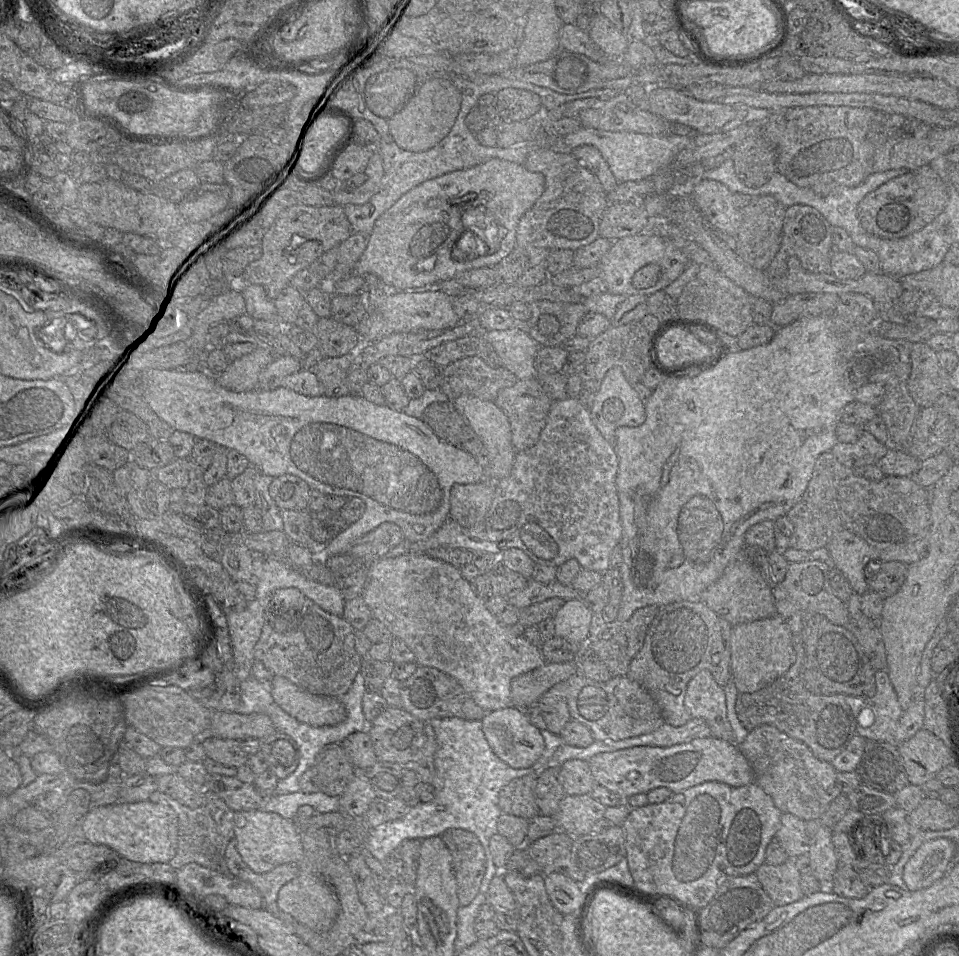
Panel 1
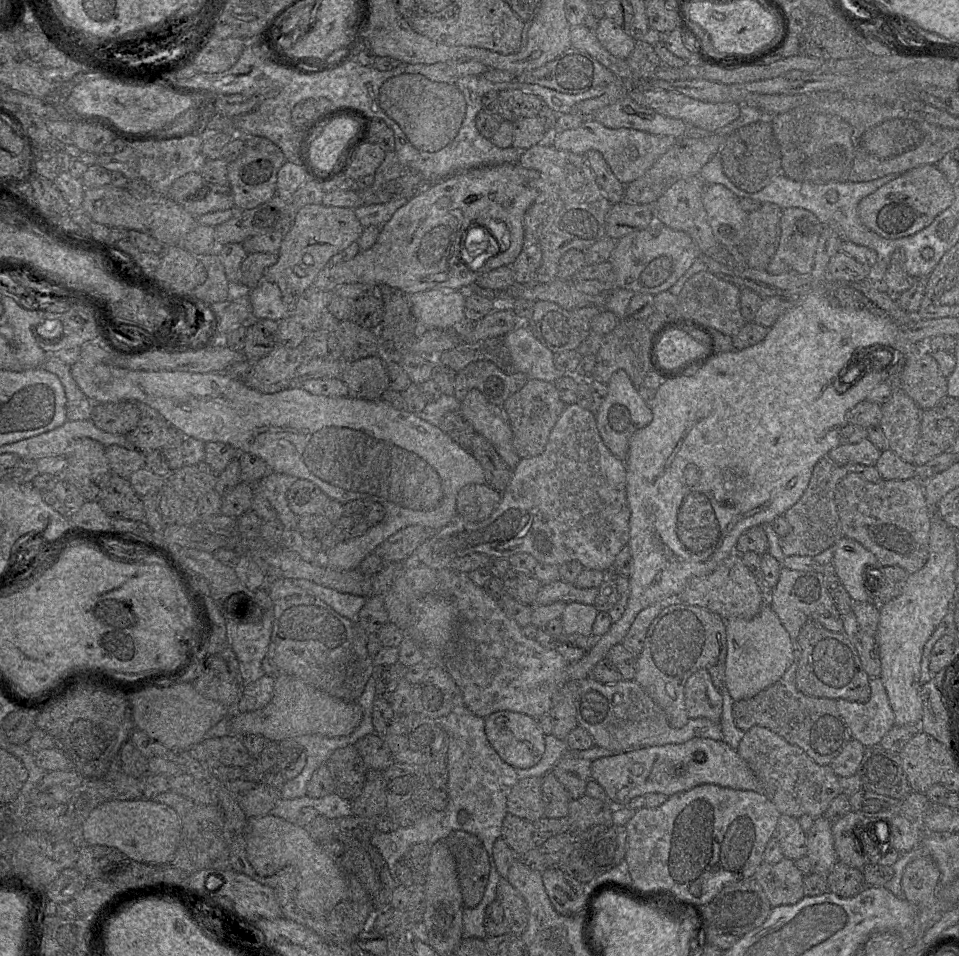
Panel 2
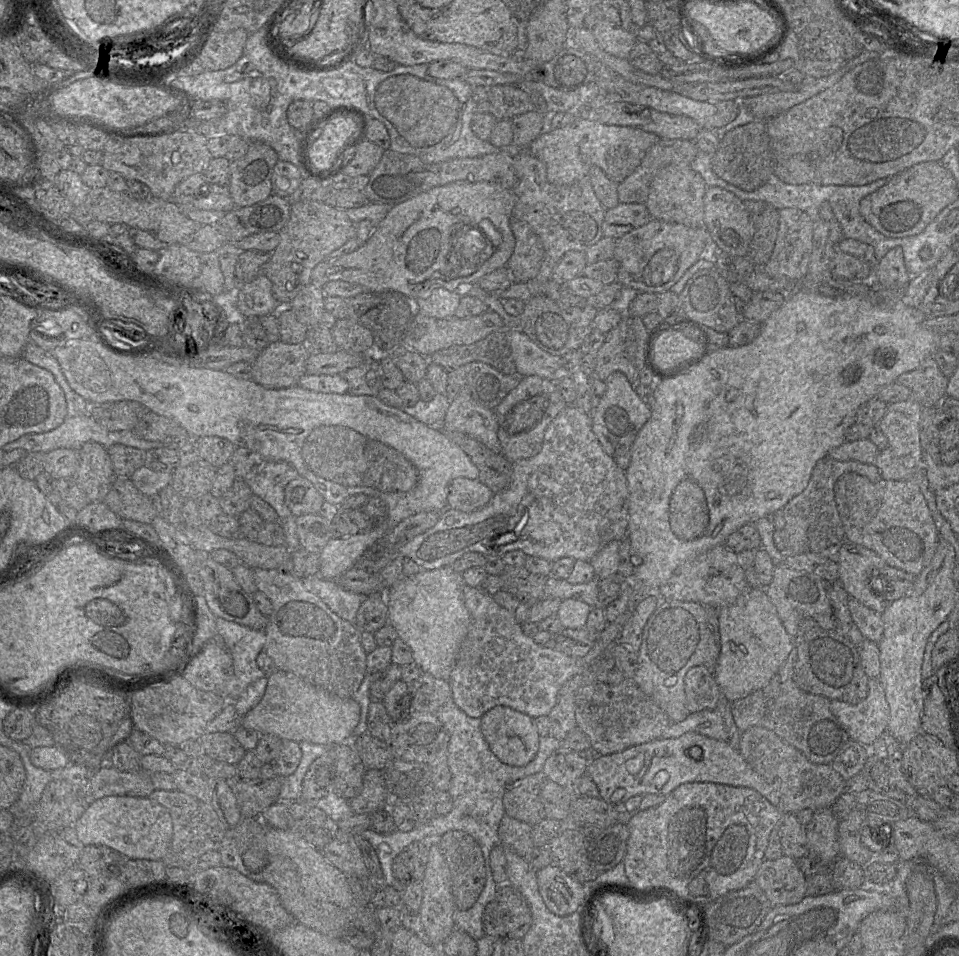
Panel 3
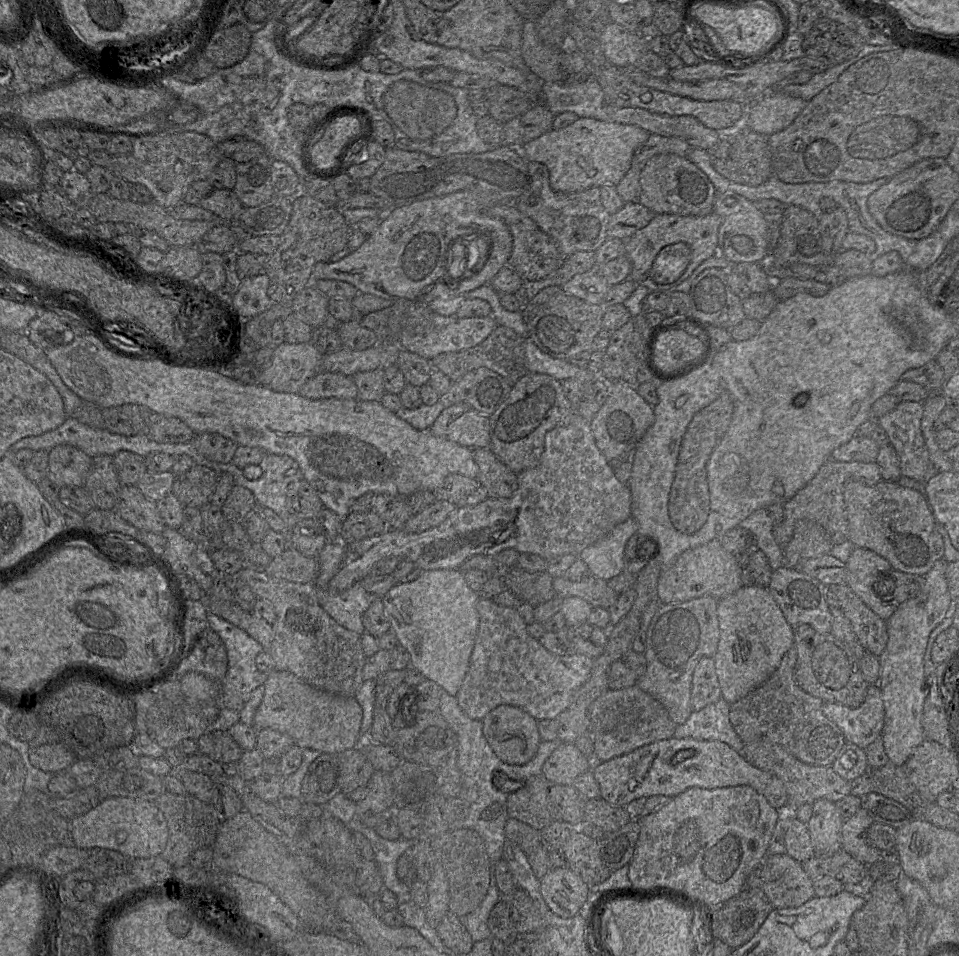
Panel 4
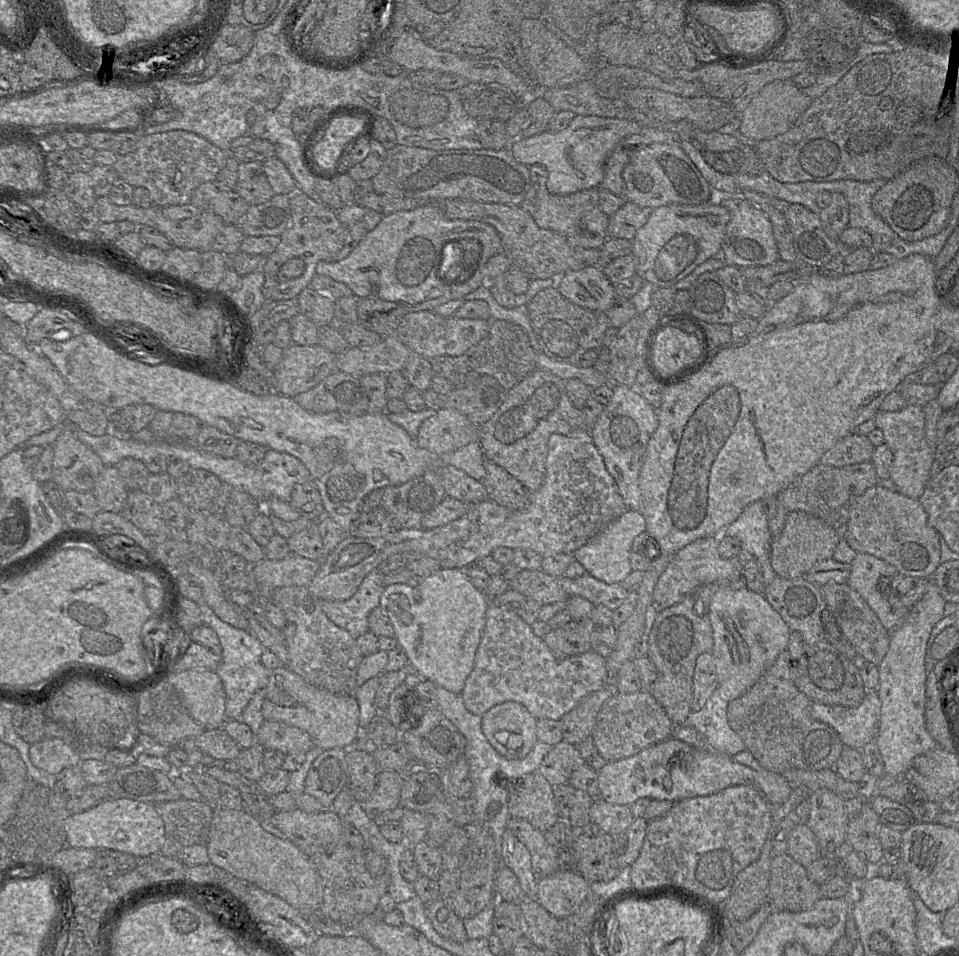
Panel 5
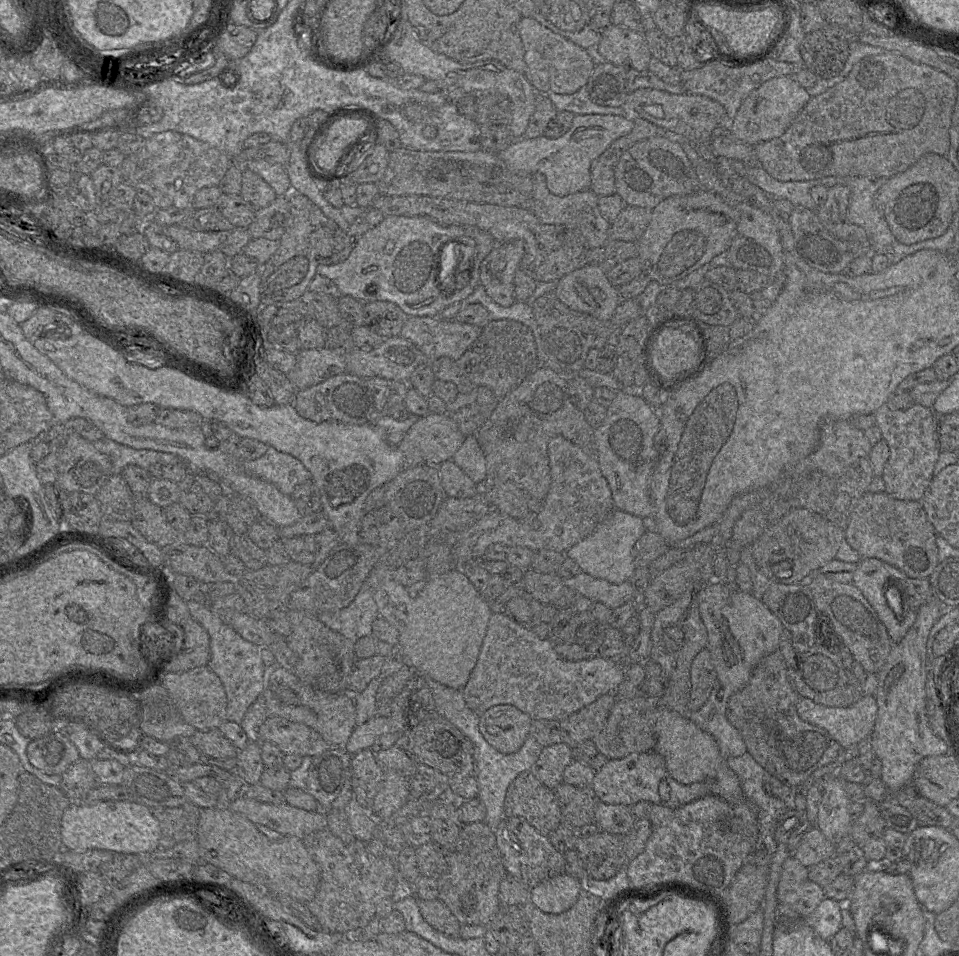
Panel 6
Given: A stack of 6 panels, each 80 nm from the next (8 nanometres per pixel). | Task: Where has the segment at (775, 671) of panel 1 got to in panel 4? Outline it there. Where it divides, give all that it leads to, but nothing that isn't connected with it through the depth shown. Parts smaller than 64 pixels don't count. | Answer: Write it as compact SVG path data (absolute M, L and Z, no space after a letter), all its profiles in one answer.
M742 586L733 594L718 599L717 617L719 641L714 655L715 670L722 698L729 704L738 701L763 684L780 664L784 654L794 644L794 629L785 620L767 587Z

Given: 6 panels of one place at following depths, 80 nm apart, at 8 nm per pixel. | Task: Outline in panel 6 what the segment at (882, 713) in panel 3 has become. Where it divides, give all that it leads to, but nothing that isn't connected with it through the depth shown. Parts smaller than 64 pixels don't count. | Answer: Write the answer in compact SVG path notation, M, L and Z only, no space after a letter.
M862 695L849 707L826 707L803 697L797 703L800 718L826 730L843 750L856 748L861 742L869 739L877 711L878 705L874 695Z

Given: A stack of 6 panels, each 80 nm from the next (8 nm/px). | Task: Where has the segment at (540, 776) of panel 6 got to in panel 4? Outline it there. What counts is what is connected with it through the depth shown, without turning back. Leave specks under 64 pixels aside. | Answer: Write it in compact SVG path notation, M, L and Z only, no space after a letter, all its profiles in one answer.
M560 743L545 761L542 775L551 785L573 785L577 777L589 770L588 759L573 743Z

